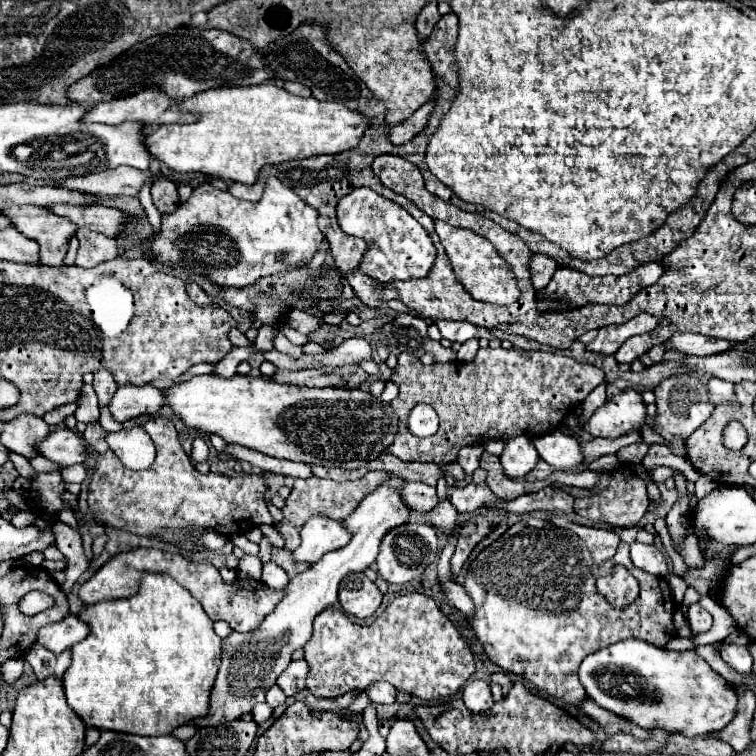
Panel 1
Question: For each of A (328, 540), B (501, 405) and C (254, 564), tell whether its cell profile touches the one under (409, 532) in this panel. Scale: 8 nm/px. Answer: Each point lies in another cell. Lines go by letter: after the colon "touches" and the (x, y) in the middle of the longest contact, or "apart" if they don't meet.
A: apart
B: apart
C: apart

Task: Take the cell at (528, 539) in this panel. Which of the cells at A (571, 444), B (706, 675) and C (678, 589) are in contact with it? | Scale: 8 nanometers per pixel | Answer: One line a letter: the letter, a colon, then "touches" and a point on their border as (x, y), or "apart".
A: apart
B: touches (607, 646)
C: touches (670, 591)

